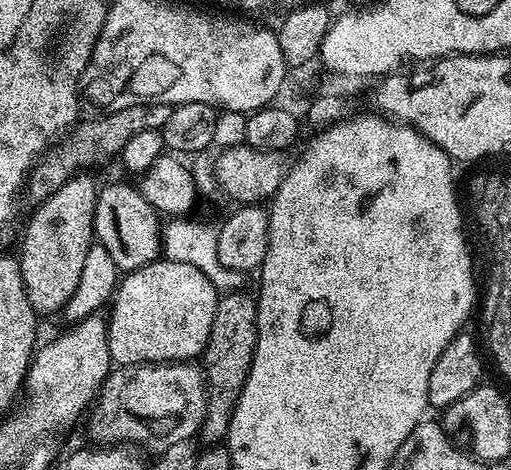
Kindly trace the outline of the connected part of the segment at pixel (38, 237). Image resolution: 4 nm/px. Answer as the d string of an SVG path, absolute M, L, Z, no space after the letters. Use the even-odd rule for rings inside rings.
M87 171L77 173L40 202L23 233L17 257L20 274L29 302L39 315L64 310L75 293L87 251L94 242L94 203L99 187L90 175Z

